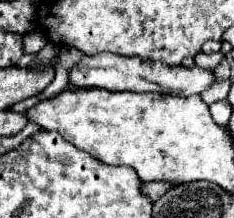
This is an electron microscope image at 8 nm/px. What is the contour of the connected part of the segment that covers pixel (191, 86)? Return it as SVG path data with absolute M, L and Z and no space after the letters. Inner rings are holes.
M113 53L83 55L81 61L71 67L69 83L77 89L107 89L107 91L131 91L131 93L167 93L167 95L195 95L205 91L215 81L211 69L197 65L167 65L163 61L143 61L141 57L121 57Z

